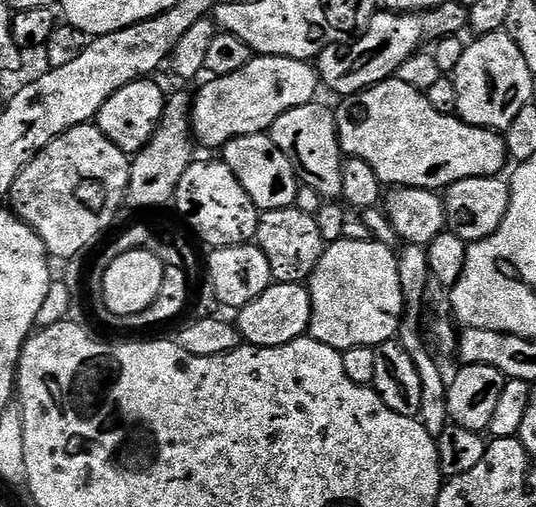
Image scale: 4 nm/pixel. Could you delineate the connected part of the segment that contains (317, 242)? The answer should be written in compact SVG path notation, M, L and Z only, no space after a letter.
M295 206L259 214L256 242L264 257L268 257L268 265L272 265L274 282L305 284L309 280L328 246L328 239L322 236L322 227L317 222L315 216L302 213Z

